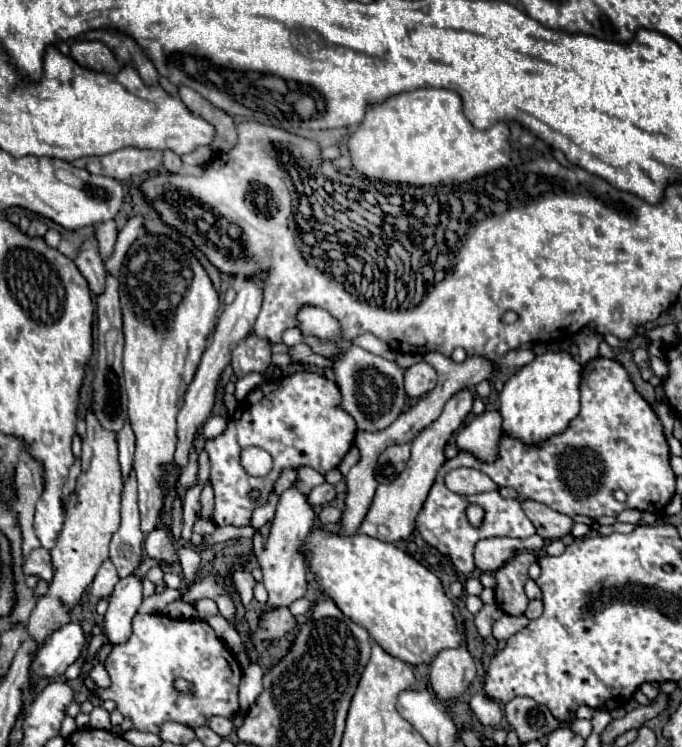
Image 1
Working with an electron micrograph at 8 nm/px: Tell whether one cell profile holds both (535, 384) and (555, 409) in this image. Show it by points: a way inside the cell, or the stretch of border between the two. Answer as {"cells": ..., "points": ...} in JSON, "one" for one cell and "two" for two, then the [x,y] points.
{"cells":"one","points":[[555,400]]}

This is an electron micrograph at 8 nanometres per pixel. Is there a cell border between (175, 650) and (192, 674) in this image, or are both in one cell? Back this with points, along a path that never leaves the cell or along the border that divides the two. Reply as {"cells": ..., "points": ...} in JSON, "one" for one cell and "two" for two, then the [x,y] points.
{"cells":"one","points":[[190,660]]}

